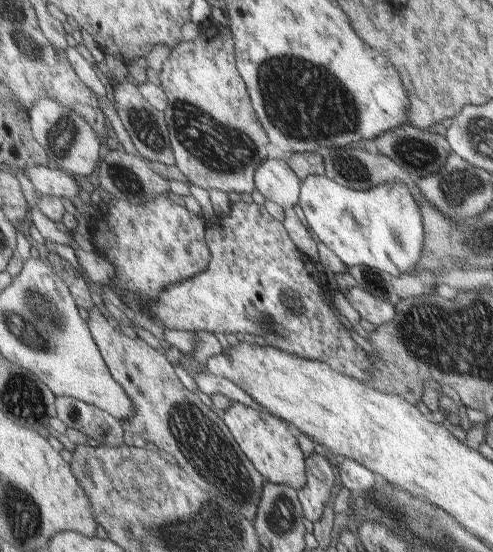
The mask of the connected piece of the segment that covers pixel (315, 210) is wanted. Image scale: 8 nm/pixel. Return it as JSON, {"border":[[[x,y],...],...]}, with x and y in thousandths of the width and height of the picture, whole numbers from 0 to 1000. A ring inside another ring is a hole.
{"border":[[[657,315],[627,317],[611,328],[606,357],[604,371],[615,382],[627,417],[635,417],[649,446],[671,453],[702,484],[744,482],[757,493],[799,502],[826,498],[844,486],[860,449],[862,406],[856,406],[852,373],[824,333],[813,328],[789,328],[726,346],[684,333]]]}

